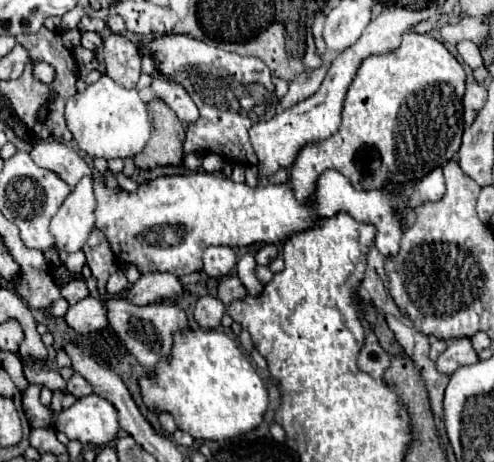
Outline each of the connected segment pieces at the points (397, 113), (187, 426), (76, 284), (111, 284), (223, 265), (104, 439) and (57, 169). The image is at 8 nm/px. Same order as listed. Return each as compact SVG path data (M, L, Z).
M409 32L395 52L369 56L349 86L339 132L319 144L307 144L299 152L291 168L297 198L307 202L313 194L313 182L327 168L345 174L353 186L371 190L385 186L389 178L393 182L421 178L433 166L453 160L463 134L463 92L463 66L439 40L427 34Z
M219 330L177 334L173 358L159 362L155 378L139 382L149 408L171 412L177 426L197 440L225 440L255 430L267 412L269 390L241 348Z
M83 278L69 282L65 288L61 288L61 296L63 296L69 304L75 304L75 302L79 302L81 298L87 298L87 296L89 296L87 282L85 282Z
M115 272L115 274L111 274L109 276L109 280L107 280L107 292L111 292L111 294L119 294L119 292L123 292L125 288L127 288L127 278L125 278L125 274L123 272Z
M209 246L203 252L203 272L221 278L233 270L237 264L237 256L229 246Z
M89 394L79 398L71 408L65 408L57 416L55 428L69 440L103 446L113 442L119 434L117 410L109 400Z
M39 140L37 144L33 144L31 148L31 158L47 168L53 170L61 180L69 182L69 186L73 188L85 174L93 174L93 170L87 166L87 162L83 162L83 158L71 150L69 146L61 144L61 142L47 142L47 140Z

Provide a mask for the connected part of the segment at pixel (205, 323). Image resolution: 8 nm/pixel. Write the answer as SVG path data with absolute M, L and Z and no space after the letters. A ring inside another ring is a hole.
M201 296L195 304L193 314L201 328L219 328L225 314L225 304L215 296Z

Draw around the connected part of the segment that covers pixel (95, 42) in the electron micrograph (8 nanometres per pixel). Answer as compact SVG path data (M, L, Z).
M83 32L81 34L81 44L85 48L89 48L89 50L97 50L97 48L103 46L103 40L101 40L101 36L97 32Z

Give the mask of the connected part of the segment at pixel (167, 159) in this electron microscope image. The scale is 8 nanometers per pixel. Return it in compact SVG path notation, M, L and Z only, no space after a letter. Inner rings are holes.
M151 100L147 104L151 112L153 132L149 142L145 144L143 152L133 156L135 166L147 170L153 166L167 166L167 164L181 164L183 162L183 140L185 140L185 126L173 114L173 110L163 100Z

